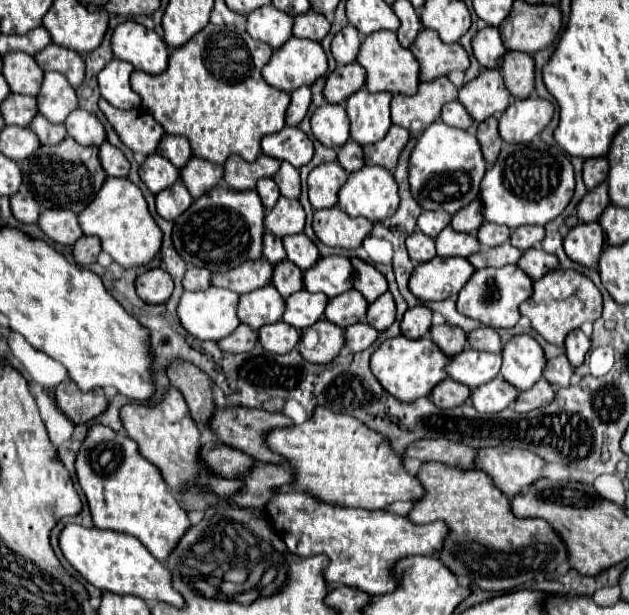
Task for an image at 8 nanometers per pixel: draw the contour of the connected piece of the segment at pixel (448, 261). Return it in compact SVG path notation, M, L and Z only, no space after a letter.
M432 258L414 268L408 288L418 300L446 300L458 294L474 274L474 266L466 258Z

